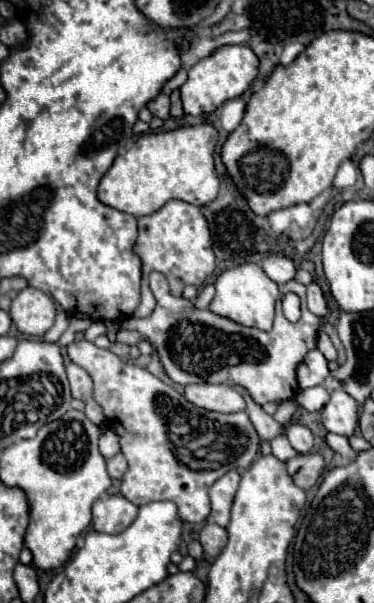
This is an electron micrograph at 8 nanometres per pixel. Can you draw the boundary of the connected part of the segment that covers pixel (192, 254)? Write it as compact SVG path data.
M170 200L158 212L138 218L138 256L142 260L142 300L132 312L132 318L146 318L152 314L156 300L148 288L148 274L152 270L162 272L170 284L170 292L180 296L186 284L202 288L206 278L216 268L216 256L212 250L210 226L206 216L184 200Z

